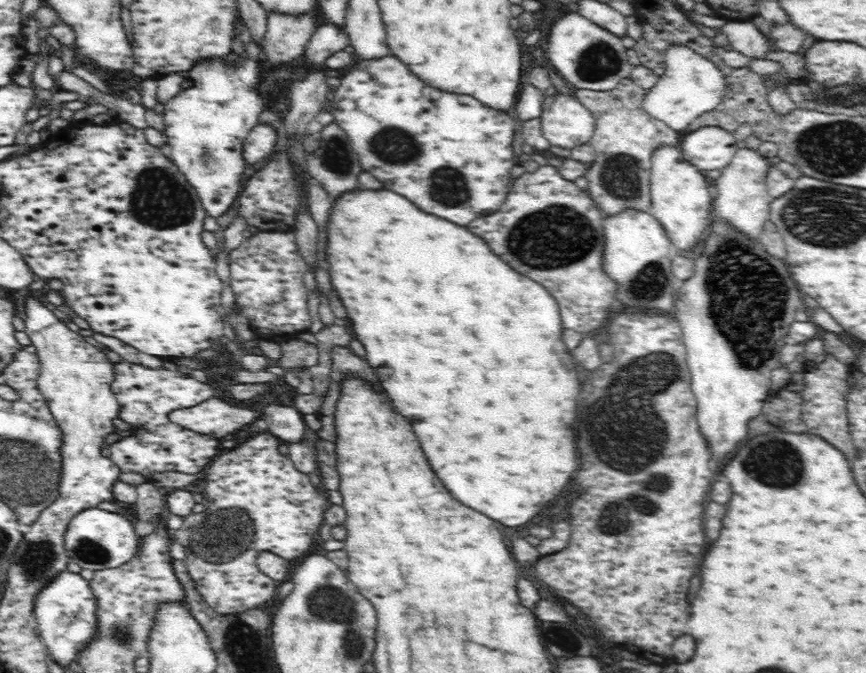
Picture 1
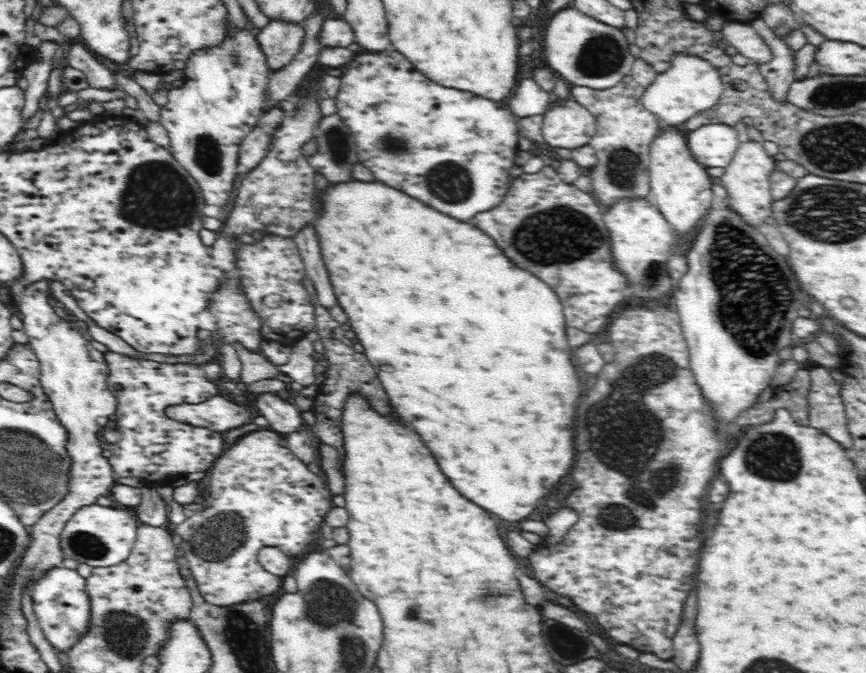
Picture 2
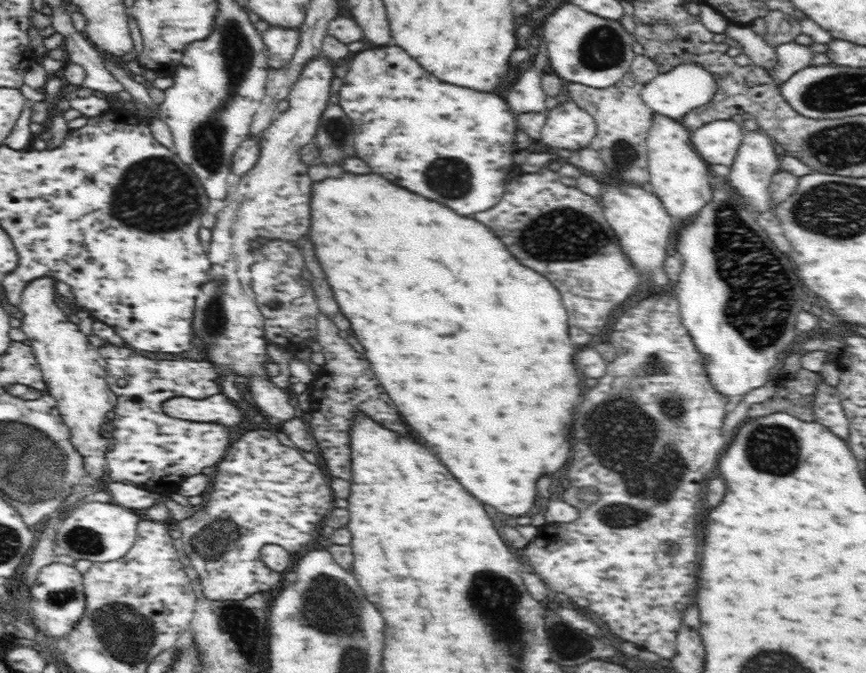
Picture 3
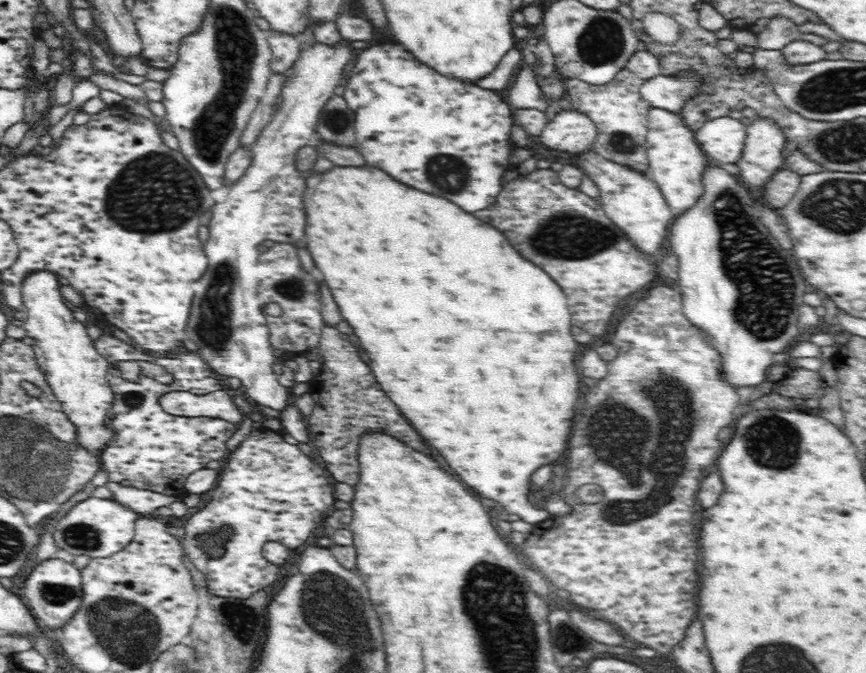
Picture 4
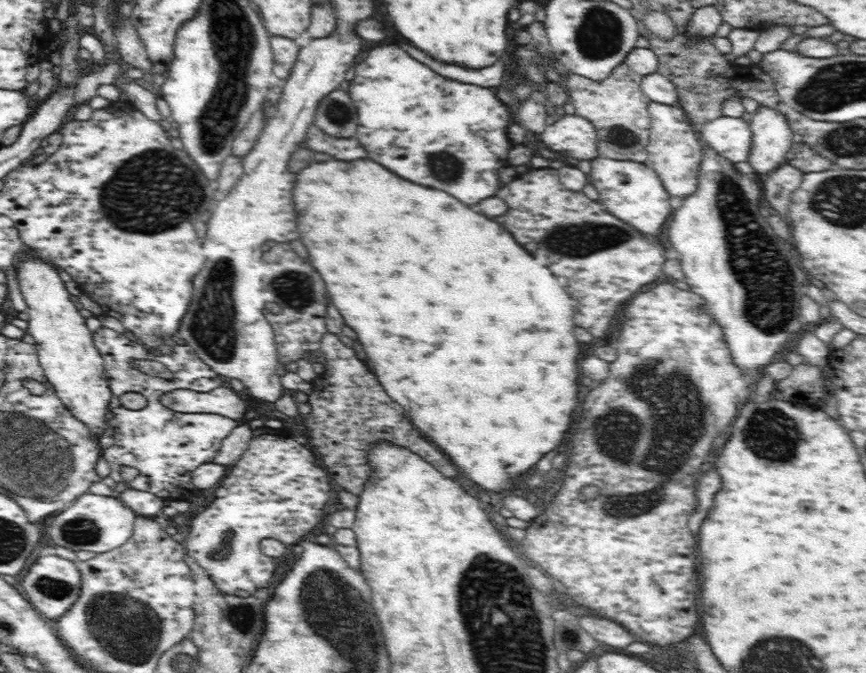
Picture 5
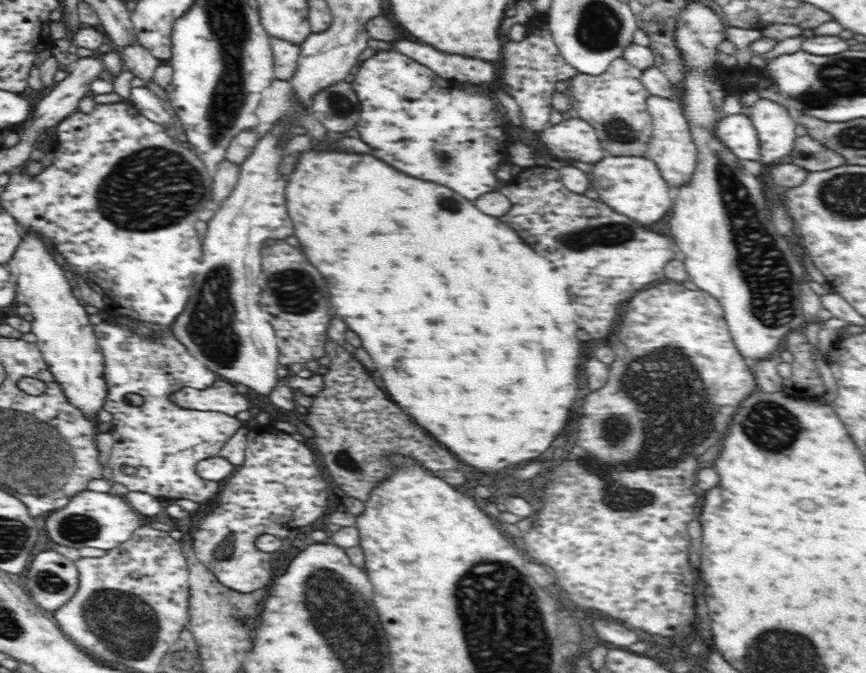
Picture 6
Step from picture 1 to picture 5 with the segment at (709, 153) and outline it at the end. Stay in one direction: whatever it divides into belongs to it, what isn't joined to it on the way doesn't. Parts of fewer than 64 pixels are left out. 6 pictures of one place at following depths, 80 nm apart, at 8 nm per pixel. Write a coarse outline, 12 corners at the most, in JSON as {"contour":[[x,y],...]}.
{"contour":[[722,116],[697,129],[732,163],[746,162],[752,131],[742,118]]}

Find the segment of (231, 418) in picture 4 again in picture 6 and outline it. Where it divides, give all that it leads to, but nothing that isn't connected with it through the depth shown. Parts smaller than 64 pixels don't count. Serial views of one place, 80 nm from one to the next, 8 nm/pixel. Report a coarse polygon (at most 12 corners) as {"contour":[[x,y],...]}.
{"contour":[[217,380],[206,390],[170,396],[178,407],[235,416],[250,408],[235,384]]}

